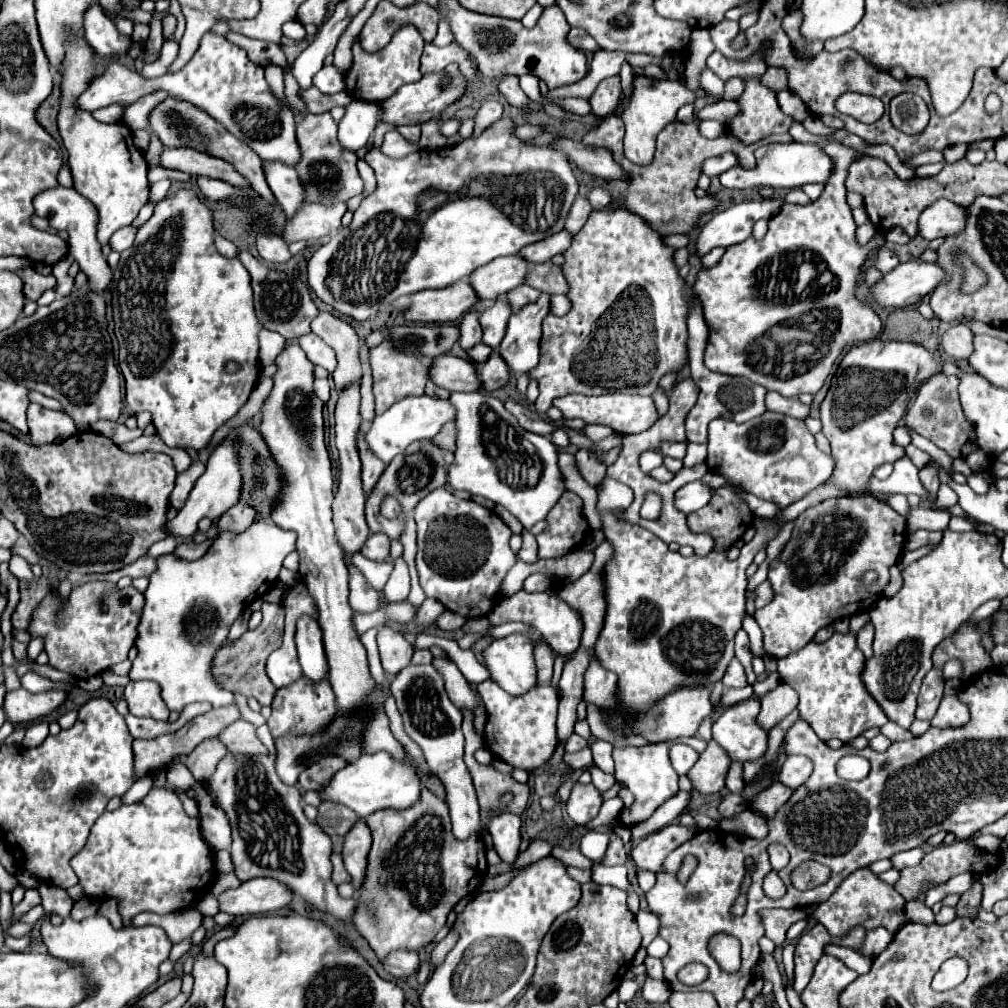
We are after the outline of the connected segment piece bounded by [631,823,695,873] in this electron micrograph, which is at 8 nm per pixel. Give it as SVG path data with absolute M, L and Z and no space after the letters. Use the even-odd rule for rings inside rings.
M667 825L651 835L647 835L643 841L639 841L633 849L631 849L631 857L635 859L635 863L639 867L653 873L659 873L663 869L663 861L665 857L677 849L679 845L683 845L687 839L691 839L695 835L695 831L691 827L683 827L683 825Z

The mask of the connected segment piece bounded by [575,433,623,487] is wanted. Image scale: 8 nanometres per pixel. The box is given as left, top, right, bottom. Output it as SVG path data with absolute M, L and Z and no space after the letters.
M613 433L613 435L605 437L603 441L593 443L591 449L581 449L581 451L577 451L575 457L577 457L579 471L581 471L583 479L585 479L589 485L597 487L597 485L605 479L605 469L607 469L607 465L605 465L603 461L599 461L599 455L603 455L603 453L607 453L609 449L621 445L621 439L623 439L621 433Z

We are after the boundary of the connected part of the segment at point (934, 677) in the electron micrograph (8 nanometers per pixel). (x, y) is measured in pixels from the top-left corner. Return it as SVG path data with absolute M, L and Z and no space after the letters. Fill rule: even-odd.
M931 669L921 685L919 693L919 707L917 707L917 719L931 721L937 713L937 707L943 699L943 673L939 669Z

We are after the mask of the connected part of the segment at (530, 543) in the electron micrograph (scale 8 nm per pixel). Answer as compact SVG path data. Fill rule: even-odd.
M523 528L521 532L522 547L518 553L518 558L527 563L534 563L539 560L538 544L536 537Z

